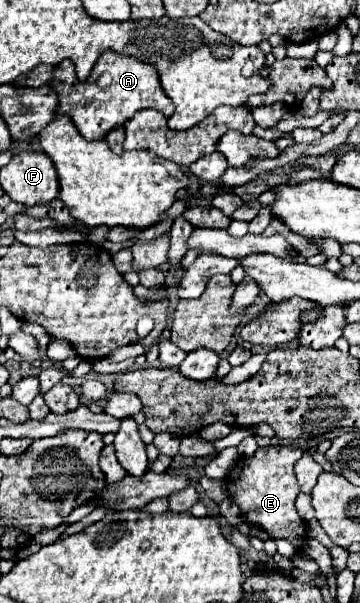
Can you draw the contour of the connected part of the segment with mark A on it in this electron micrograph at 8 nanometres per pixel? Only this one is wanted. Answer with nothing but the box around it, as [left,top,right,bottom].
[48,51,174,141]

